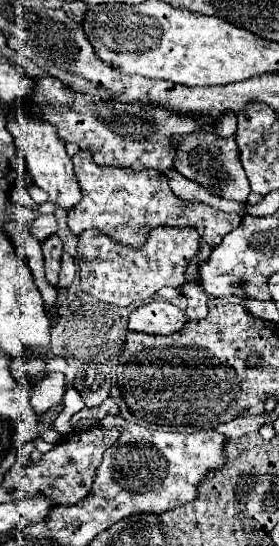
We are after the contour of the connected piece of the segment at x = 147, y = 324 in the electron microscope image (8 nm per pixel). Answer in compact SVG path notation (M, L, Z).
M149 302L129 314L129 330L153 336L177 332L187 322L185 314L171 302Z

